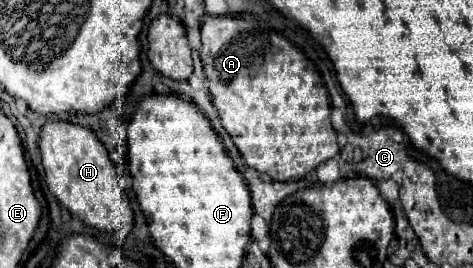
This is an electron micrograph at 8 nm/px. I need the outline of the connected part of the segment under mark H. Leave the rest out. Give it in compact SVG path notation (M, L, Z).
M48 120L38 140L45 181L53 196L68 210L70 219L78 217L84 224L115 233L124 239L132 229L132 209L124 192L115 164L96 134L80 124Z

